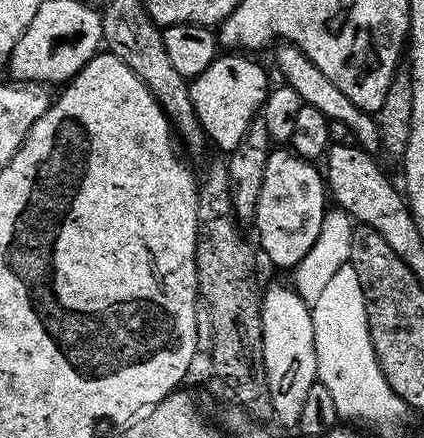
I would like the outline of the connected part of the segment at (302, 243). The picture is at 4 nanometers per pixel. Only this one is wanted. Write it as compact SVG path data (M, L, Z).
M289 149L271 150L264 169L264 187L258 205L260 251L278 267L295 269L308 256L320 237L328 212L328 188L323 172L309 159L301 159Z

